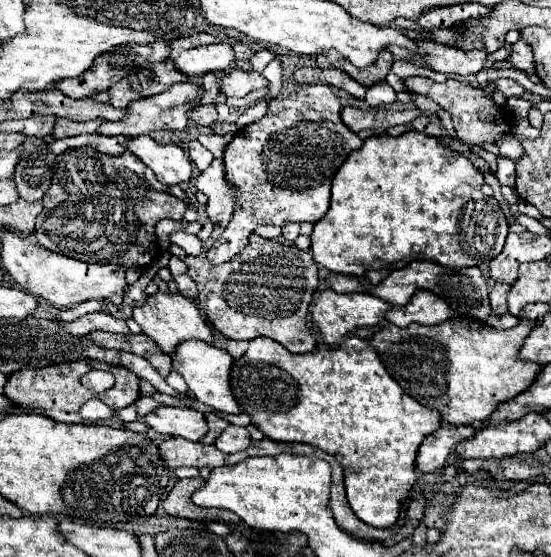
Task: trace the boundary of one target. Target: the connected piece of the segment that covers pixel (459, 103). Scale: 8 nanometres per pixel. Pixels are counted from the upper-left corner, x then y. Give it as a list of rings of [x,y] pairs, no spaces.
[[[408,77],[404,83],[406,83],[408,91],[412,91],[416,95],[426,95],[432,101],[436,101],[440,107],[450,111],[456,135],[462,141],[466,141],[468,145],[484,147],[486,143],[496,143],[498,139],[502,139],[514,127],[512,115],[508,115],[508,111],[504,107],[498,107],[492,101],[492,95],[488,95],[484,89],[472,87],[472,85],[462,83],[458,79],[446,79],[444,83],[434,83],[428,77]]]

